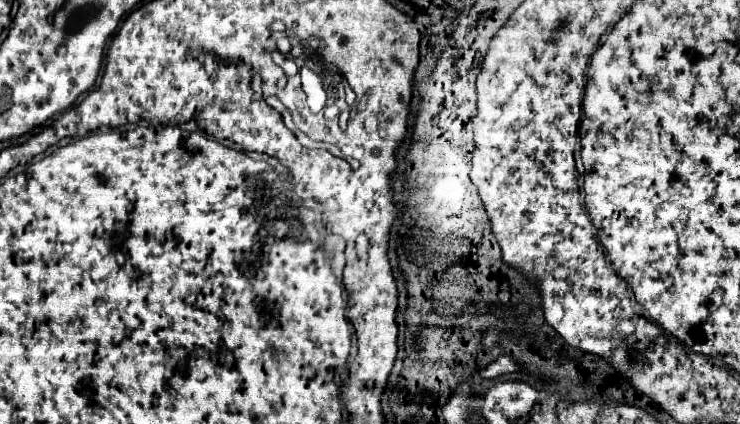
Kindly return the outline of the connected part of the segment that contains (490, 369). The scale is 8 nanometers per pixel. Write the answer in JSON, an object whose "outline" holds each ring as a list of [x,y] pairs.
{"outline":[[[499,356],[499,358],[497,358],[495,362],[491,362],[487,368],[481,368],[479,374],[481,374],[483,378],[495,378],[495,376],[499,376],[499,374],[513,372],[513,370],[519,370],[519,366],[517,366],[511,358],[507,358],[507,356]]]}

